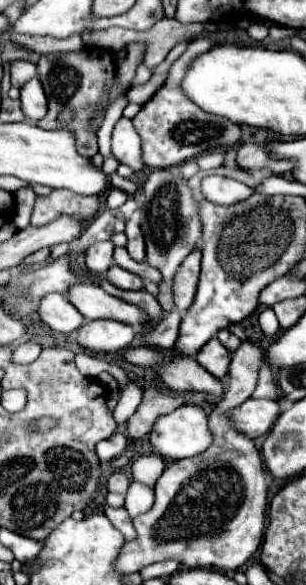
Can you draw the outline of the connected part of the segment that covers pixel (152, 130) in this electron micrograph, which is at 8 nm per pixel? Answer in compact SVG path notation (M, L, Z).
M198 37L192 40L186 48L186 52L172 64L168 72L166 84L142 106L142 110L132 118L132 124L136 132L142 138L142 162L154 170L154 168L170 168L178 162L184 162L188 158L198 156L200 152L218 148L218 146L232 146L240 142L240 126L234 122L228 122L226 118L204 114L192 100L186 98L186 94L180 90L180 80L188 68L188 64L198 56L215 46L215 42L208 37Z

